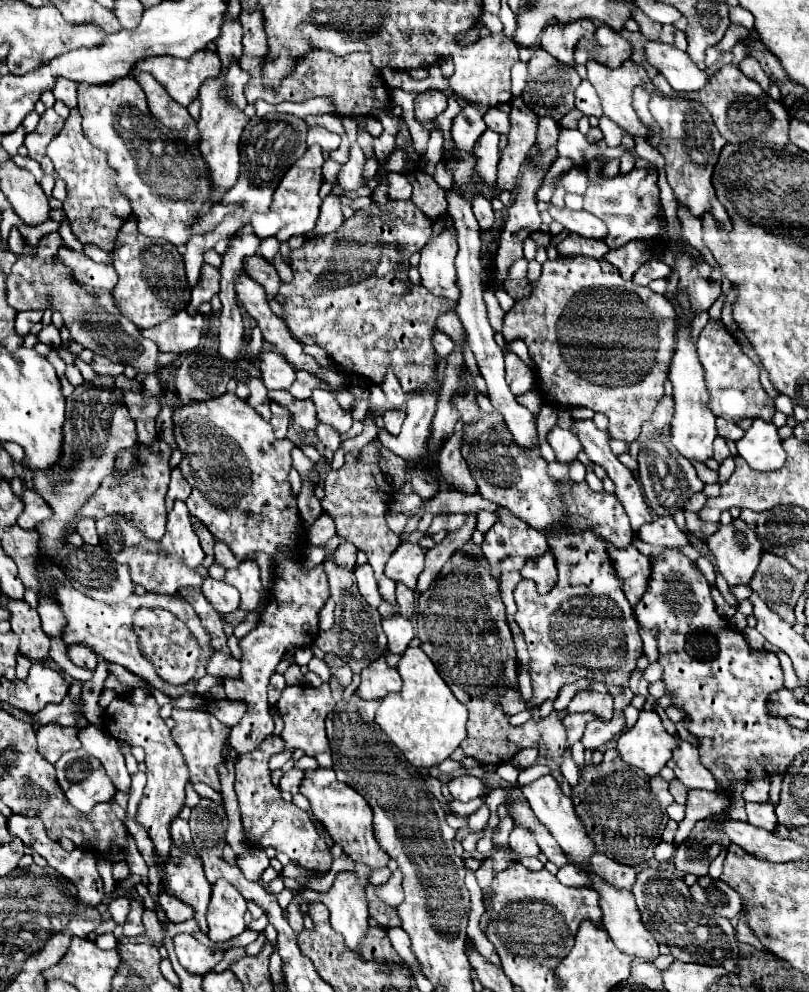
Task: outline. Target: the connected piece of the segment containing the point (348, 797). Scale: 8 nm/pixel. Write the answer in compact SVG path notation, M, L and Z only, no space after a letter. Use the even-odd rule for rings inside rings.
M331 768L307 770L307 776L301 782L301 794L307 796L307 800L311 802L311 812L315 820L323 824L323 828L329 832L333 842L339 844L347 856L351 856L355 862L367 864L371 870L379 870L387 866L389 856L379 848L379 842L373 832L371 806L367 806L367 800L361 794L357 794L353 788L339 782Z

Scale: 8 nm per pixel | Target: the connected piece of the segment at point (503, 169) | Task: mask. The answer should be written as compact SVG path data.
M515 98L511 102L511 130L507 134L509 142L507 146L501 150L501 158L499 158L499 168L497 168L497 182L501 190L513 192L515 188L515 180L517 174L523 166L523 162L529 156L529 148L535 142L535 132L537 132L537 114L523 106L521 98Z

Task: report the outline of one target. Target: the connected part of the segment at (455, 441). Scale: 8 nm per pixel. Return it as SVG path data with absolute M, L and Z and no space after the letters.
M457 432L455 436L451 436L441 454L439 454L439 472L443 476L443 480L447 482L447 486L451 486L453 490L461 492L461 494L475 494L477 492L477 484L467 468L467 462L463 460L461 452L461 432Z

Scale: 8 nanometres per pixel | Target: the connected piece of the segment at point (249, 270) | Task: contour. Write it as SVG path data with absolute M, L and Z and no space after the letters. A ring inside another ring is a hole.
M257 254L257 256L243 260L243 270L247 276L251 276L255 282L259 282L265 288L267 300L271 300L277 294L281 280L279 280L279 274L271 262L267 262L265 258L261 258Z

